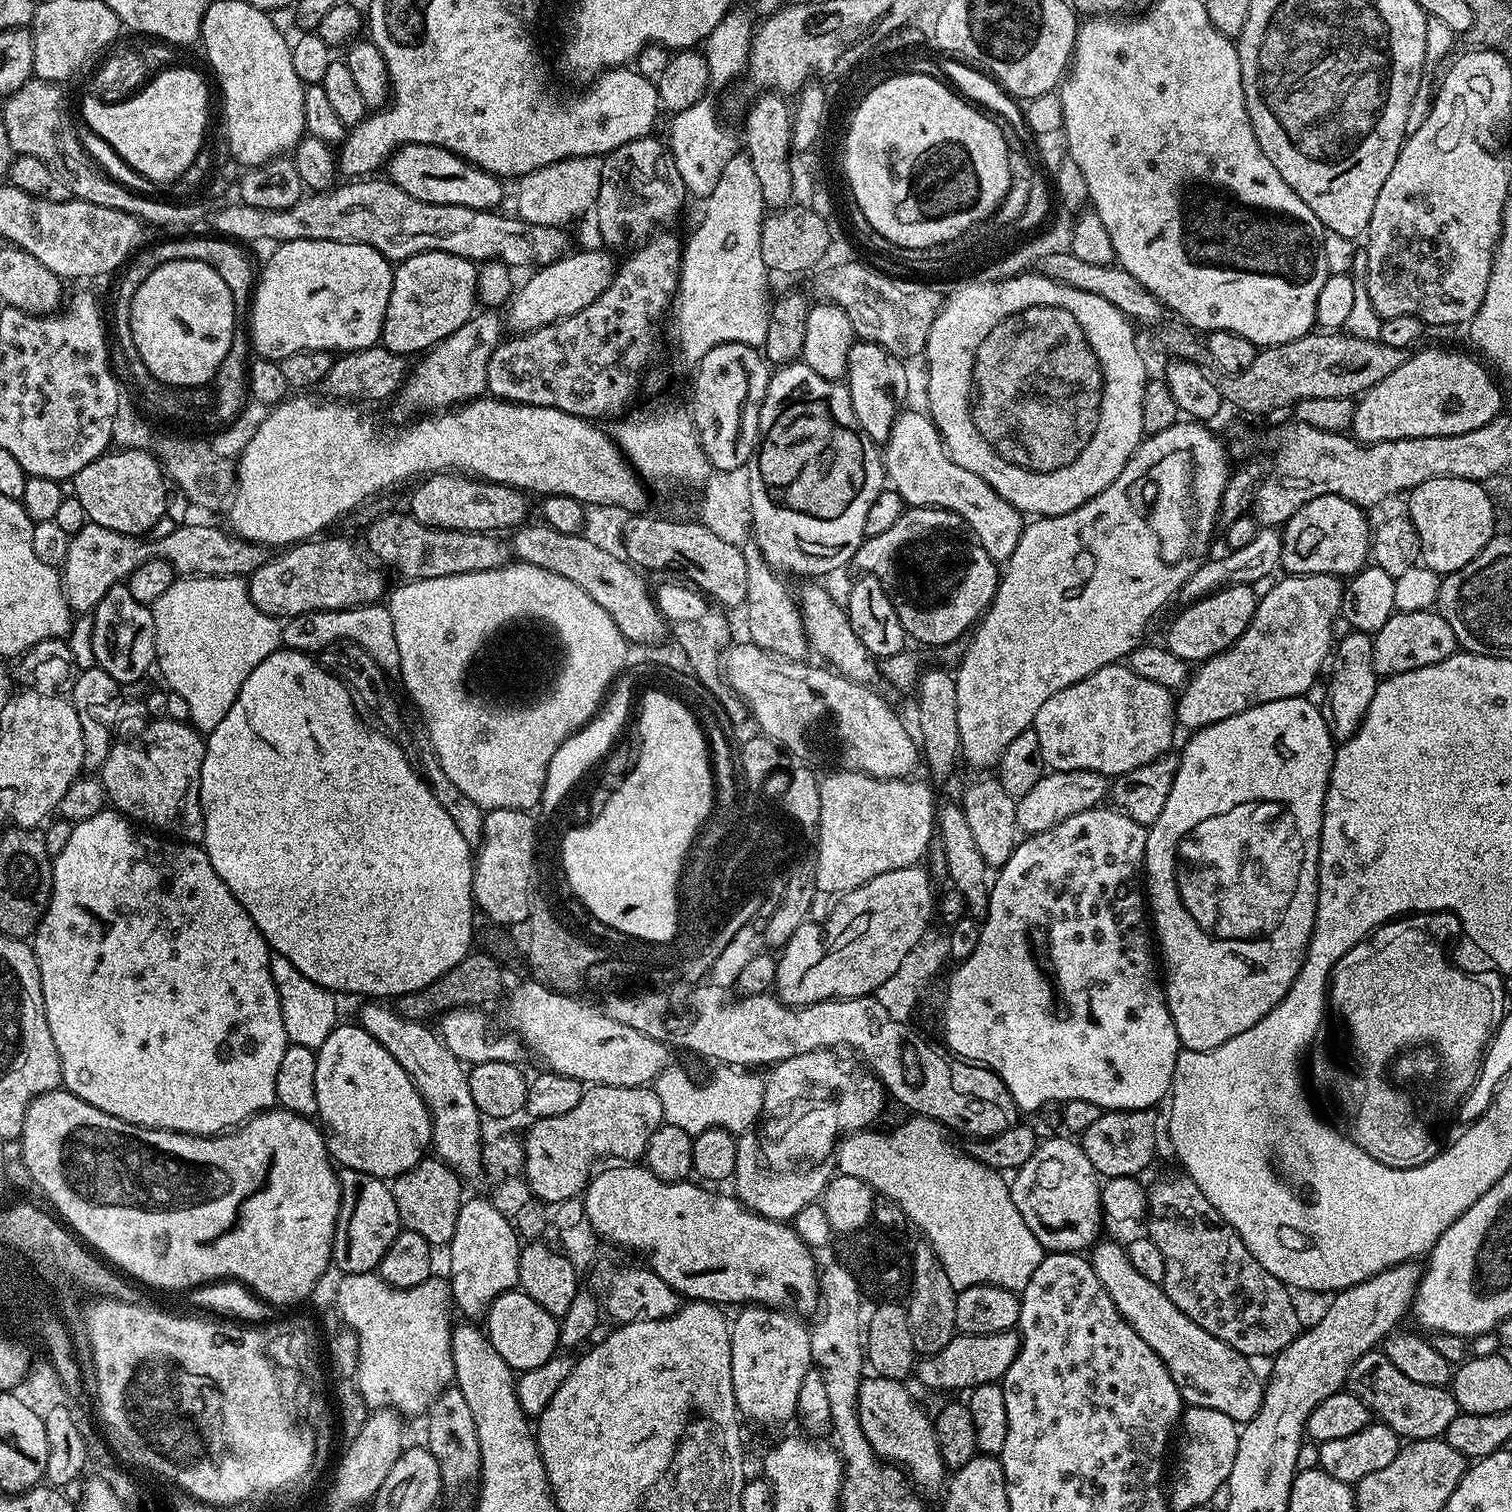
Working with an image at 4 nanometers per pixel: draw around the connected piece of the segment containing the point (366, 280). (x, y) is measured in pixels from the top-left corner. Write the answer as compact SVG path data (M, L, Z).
M313 240L286 242L279 245L275 251L269 258L264 273L259 273L250 301L250 348L257 357L281 360L290 354L306 350L343 354L377 347L386 318L386 306L390 302L394 271L393 265L386 257L365 244Z

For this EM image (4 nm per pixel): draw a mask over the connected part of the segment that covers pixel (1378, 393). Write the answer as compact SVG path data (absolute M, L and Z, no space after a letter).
M1428 348L1425 352L1409 355L1406 362L1402 362L1402 366L1398 366L1398 370L1394 370L1394 374L1390 374L1390 378L1386 378L1382 382L1378 382L1369 388L1355 401L1352 409L1352 427L1351 435L1359 440L1362 444L1373 444L1374 442L1390 442L1391 440L1401 440L1402 438L1430 438L1431 436L1457 436L1458 434L1466 434L1470 430L1478 430L1482 426L1486 426L1491 420L1501 415L1504 400L1500 397L1500 388L1492 381L1492 376L1483 368L1485 365L1479 359L1471 360L1464 352L1447 352L1444 348Z

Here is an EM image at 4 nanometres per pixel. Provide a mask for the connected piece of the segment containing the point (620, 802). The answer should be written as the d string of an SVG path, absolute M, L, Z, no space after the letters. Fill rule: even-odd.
M648 696L644 700L644 717L640 719L640 753L638 754L638 766L636 773L630 774L627 782L622 782L620 796L612 796L612 804L604 808L604 816L592 824L592 828L573 830L572 836L566 837L564 847L564 860L566 861L566 875L572 876L572 885L576 892L580 892L583 900L588 900L592 912L596 916L604 916L607 924L616 924L627 932L640 932L640 936L652 936L655 940L664 940L664 936L672 936L672 884L676 884L676 864L680 864L680 852L684 852L684 844L688 844L688 836L692 836L692 828L700 824L700 816L704 816L705 810L710 812L713 808L708 805L708 772L712 766L704 764L704 744L700 744L700 732L696 732L696 724L692 724L692 716L668 700L668 696Z

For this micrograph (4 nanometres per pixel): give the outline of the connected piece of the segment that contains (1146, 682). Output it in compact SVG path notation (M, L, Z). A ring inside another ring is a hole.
M1124 662L1102 666L1102 670L1074 682L1074 686L1066 686L1066 690L1058 690L1046 698L1042 710L1038 710L1034 727L1038 746L1042 746L1042 758L1052 772L1097 771L1109 778L1124 776L1159 756L1169 755L1173 751L1172 739L1178 733L1173 693L1158 682L1134 674Z

